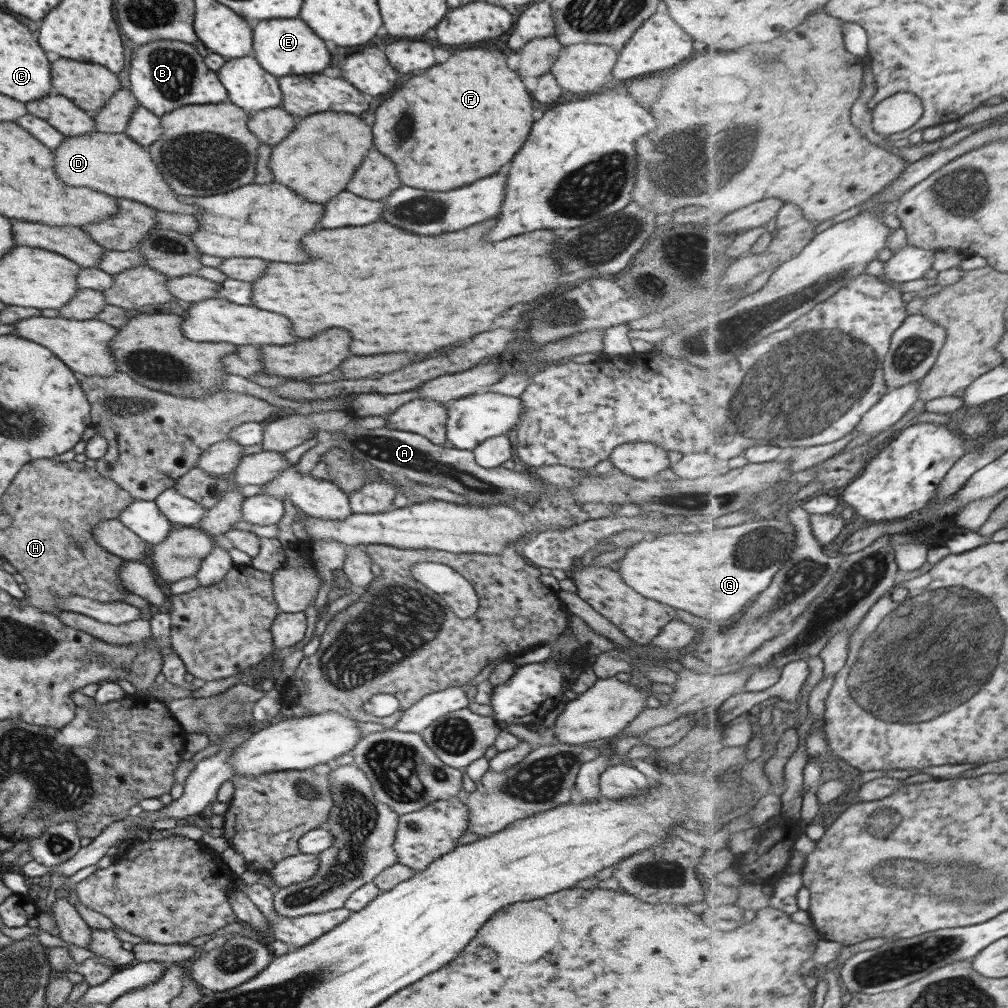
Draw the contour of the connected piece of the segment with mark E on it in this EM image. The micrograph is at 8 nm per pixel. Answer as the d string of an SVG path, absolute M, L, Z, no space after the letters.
M279 18L257 22L253 28L252 57L275 77L320 73L329 64L329 54L321 42L299 18Z

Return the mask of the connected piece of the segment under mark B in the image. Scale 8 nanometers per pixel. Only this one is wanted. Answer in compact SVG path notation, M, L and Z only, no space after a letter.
M157 40L139 46L129 60L128 90L139 105L157 117L185 105L217 104L227 98L216 72L203 64L203 57L196 54L192 45L178 41Z

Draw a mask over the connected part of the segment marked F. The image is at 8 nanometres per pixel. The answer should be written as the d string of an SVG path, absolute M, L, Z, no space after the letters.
M475 48L475 50L461 50L461 52L455 52L449 60L445 60L441 66L431 66L427 68L423 74L419 76L413 76L405 82L405 88L401 86L399 90L395 90L387 100L383 100L377 108L375 108L375 120L371 124L371 136L373 136L373 148L383 154L385 158L389 158L397 170L397 178L403 186L415 186L419 190L453 190L453 188L459 188L459 186L465 186L465 184L471 184L479 178L485 178L485 176L491 176L495 174L503 164L507 164L513 154L521 148L521 144L525 142L527 134L529 134L529 128L531 128L531 100L529 100L529 94L527 90L523 88L519 76L511 70L505 68L505 56L499 54L499 52L487 52L483 48Z

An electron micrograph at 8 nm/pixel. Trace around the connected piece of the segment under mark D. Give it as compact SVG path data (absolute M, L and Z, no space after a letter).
M93 131L77 136L63 137L59 147L53 149L52 152L55 176L67 186L84 187L85 190L97 191L113 198L140 202L156 211L187 213L193 216L201 211L195 204L180 199L173 190L169 190L167 182L163 180L163 174L159 174L159 168L151 160L147 148L133 142L124 132L109 134Z

